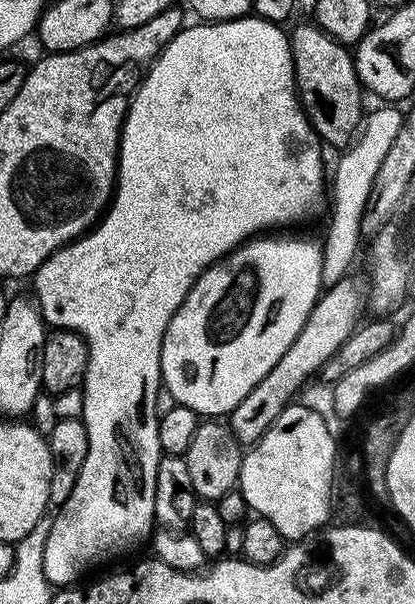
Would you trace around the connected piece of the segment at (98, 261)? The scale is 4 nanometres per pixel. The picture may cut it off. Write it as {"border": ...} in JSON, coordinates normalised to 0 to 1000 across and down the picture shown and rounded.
{"border":[[[576,30],[569,33],[537,33],[533,36],[475,36],[460,43],[441,45],[436,53],[424,55],[419,61],[405,70],[405,76],[390,81],[381,89],[381,98],[361,109],[359,119],[352,121],[340,139],[333,141],[316,167],[313,179],[304,184],[304,204],[294,209],[294,235],[284,240],[284,290],[280,293],[280,310],[275,323],[265,333],[263,344],[255,346],[243,364],[217,379],[202,391],[190,391],[186,397],[166,402],[154,411],[142,411],[140,416],[120,422],[118,430],[106,432],[89,447],[80,452],[77,465],[82,464],[80,488],[92,498],[92,512],[101,517],[101,526],[111,531],[113,538],[130,546],[157,546],[161,550],[190,550],[205,560],[207,571],[217,581],[212,593],[212,606],[207,608],[207,626],[198,649],[198,684],[193,694],[207,705],[207,717],[212,719],[212,752],[202,758],[202,772],[193,778],[193,785],[183,791],[183,805],[173,805],[173,818],[164,818],[164,825],[137,843],[140,856],[133,861],[118,863],[120,882],[116,884],[116,897],[106,904],[106,950],[111,960],[125,970],[178,970],[190,965],[188,960],[207,945],[214,944],[224,934],[246,934],[253,927],[265,927],[272,921],[292,917],[301,907],[323,907],[342,892],[364,886],[366,876],[373,873],[376,863],[371,858],[371,833],[376,831],[376,778],[381,768],[390,763],[395,753],[388,735],[386,719],[381,717],[383,682],[381,679],[381,642],[393,641],[390,634],[390,608],[386,606],[386,586],[390,584],[390,561],[405,546],[405,533],[424,520],[424,513],[443,500],[443,493],[463,480],[463,474],[477,464],[480,457],[496,449],[511,437],[523,437],[540,424],[552,424],[566,411],[595,402],[598,394],[619,392],[624,387],[648,386],[653,381],[680,381],[687,371],[718,371],[725,364],[737,364],[745,358],[757,358],[776,344],[776,323],[781,326],[790,318],[790,278],[776,273],[776,245],[781,247],[778,233],[769,232],[764,219],[747,205],[747,197],[737,194],[735,185],[728,184],[728,169],[718,162],[718,141],[708,137],[708,88],[696,58],[682,48],[655,38],[651,33],[624,33],[619,30]]]}

